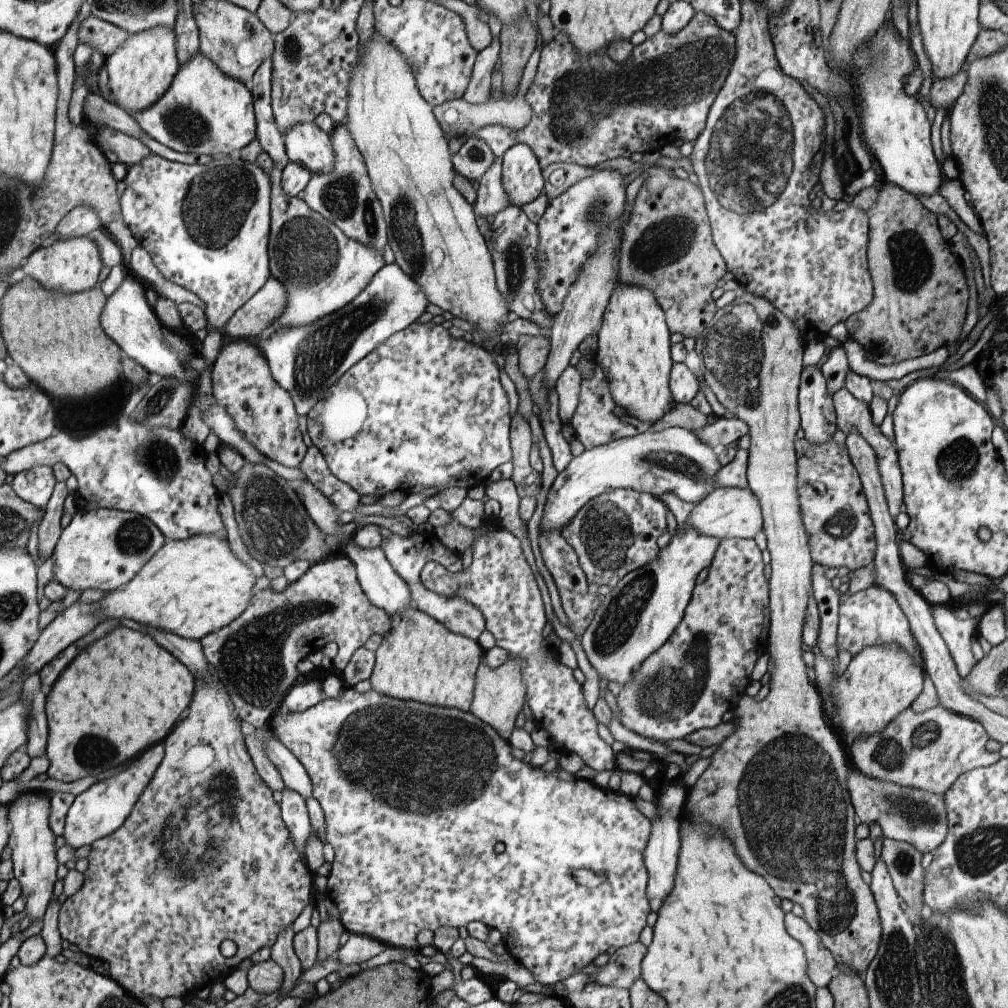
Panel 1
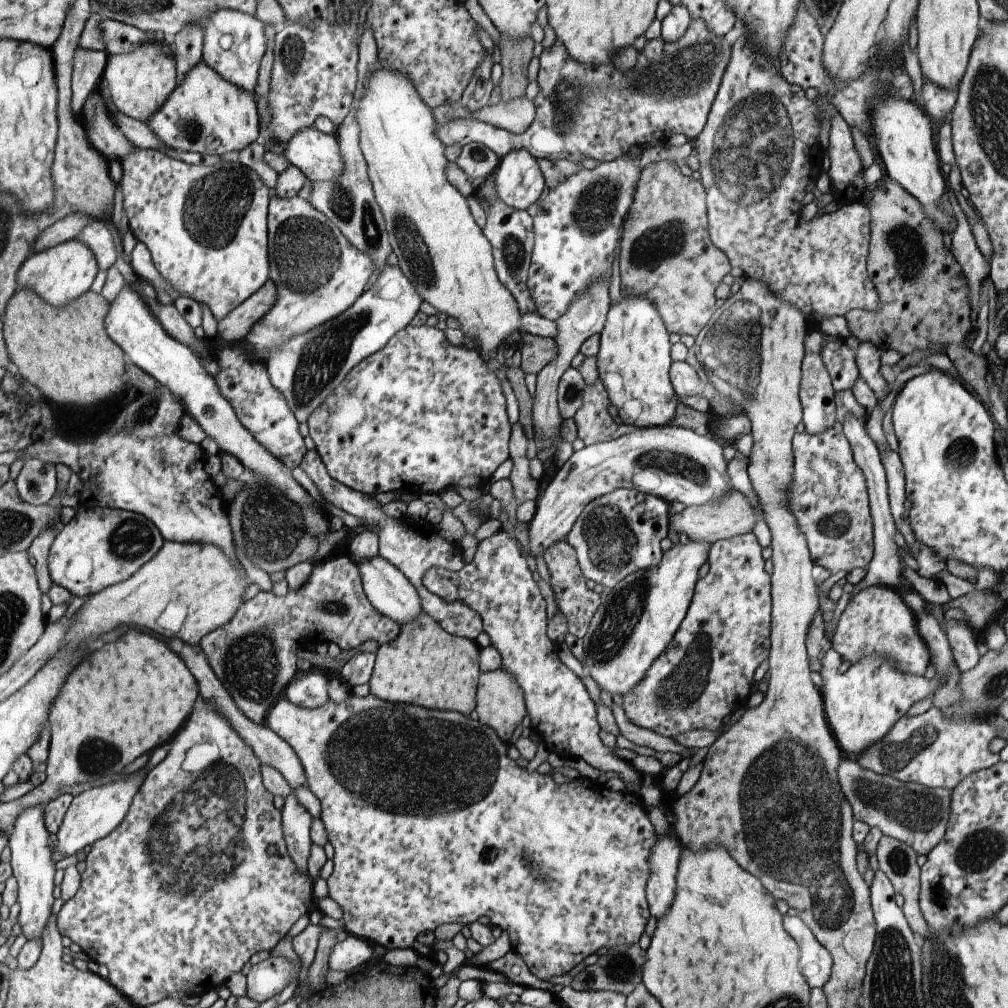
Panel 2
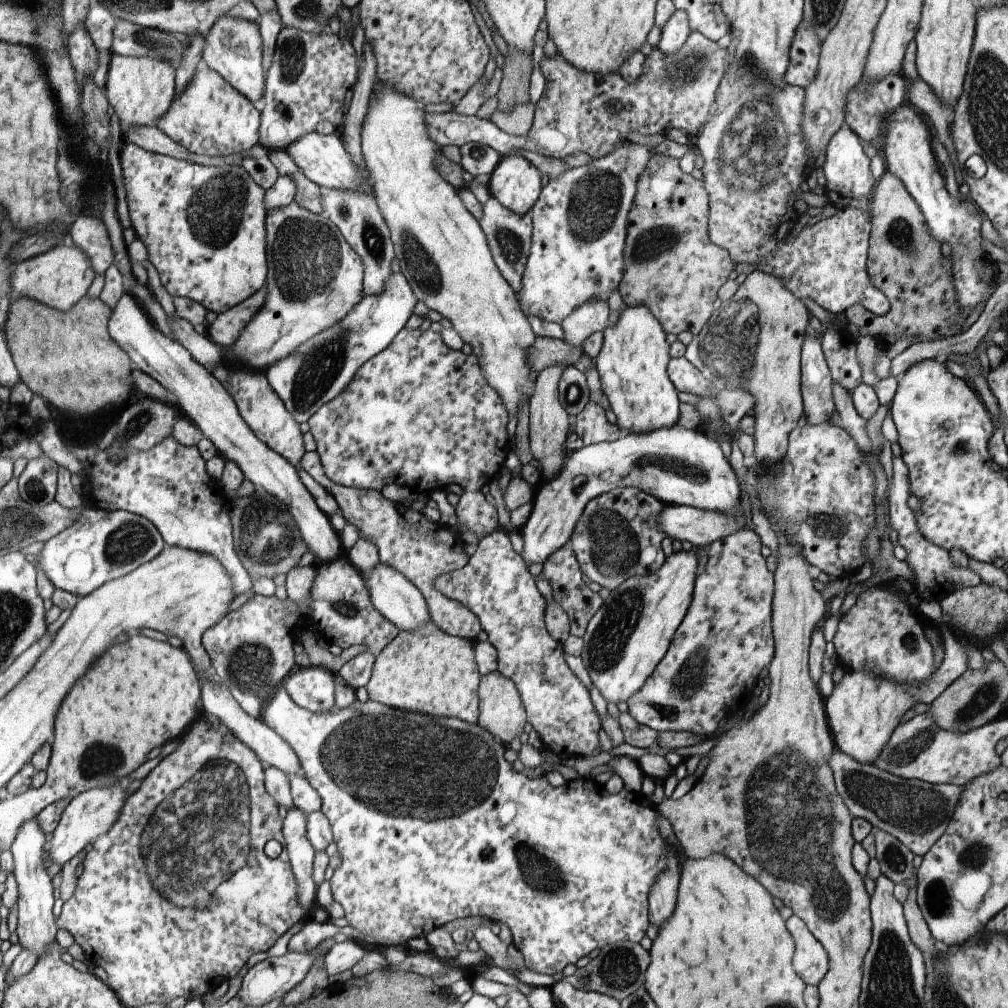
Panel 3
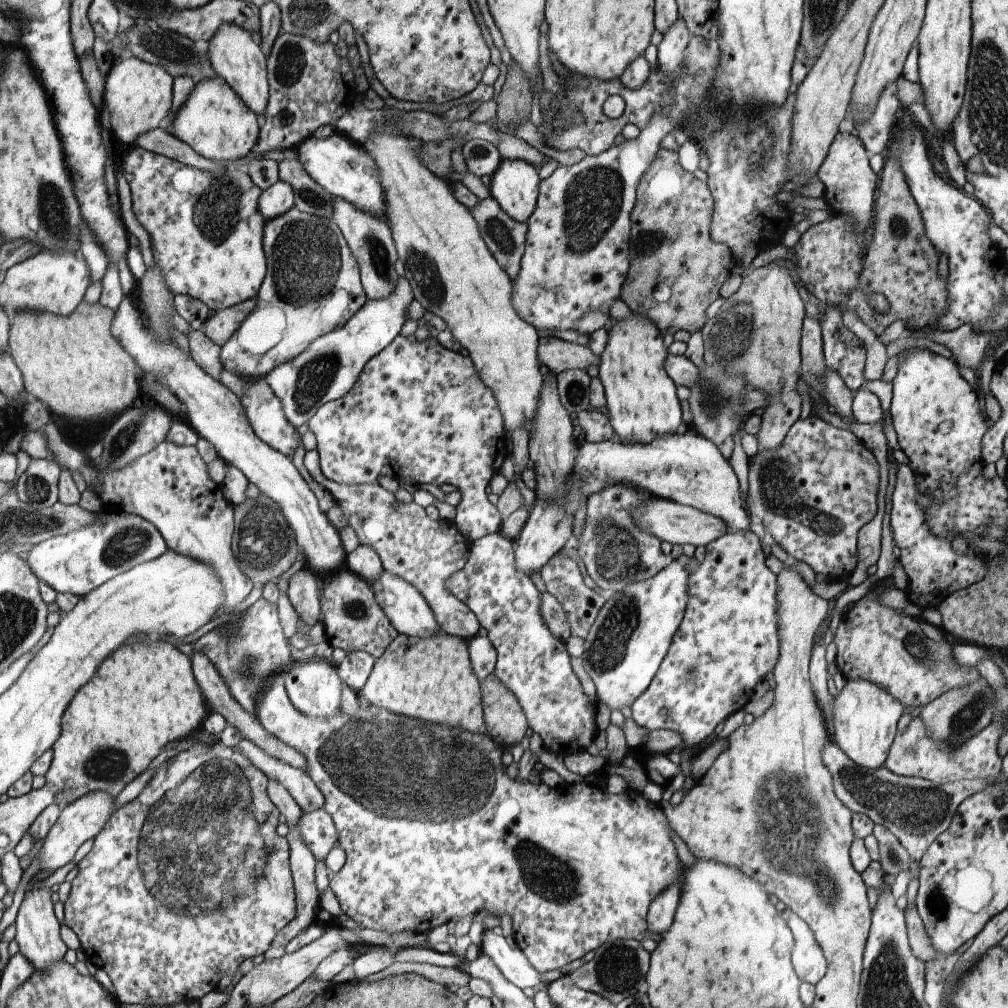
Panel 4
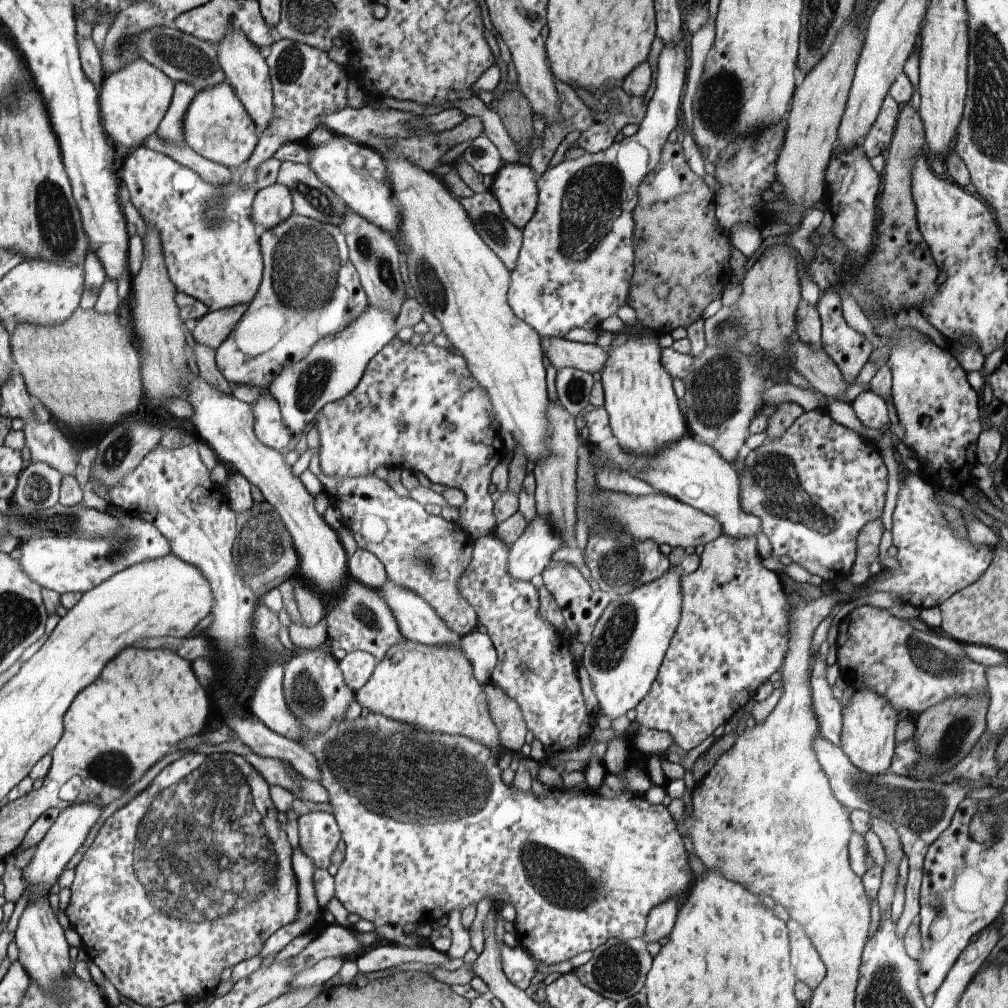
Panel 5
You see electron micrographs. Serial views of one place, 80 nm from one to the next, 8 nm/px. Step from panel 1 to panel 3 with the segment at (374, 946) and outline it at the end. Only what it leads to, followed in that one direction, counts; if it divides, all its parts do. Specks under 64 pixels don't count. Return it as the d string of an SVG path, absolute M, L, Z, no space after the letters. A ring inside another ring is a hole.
M347 939L340 944L335 943L325 954L324 970L328 976L351 970L366 954L366 950L355 940Z

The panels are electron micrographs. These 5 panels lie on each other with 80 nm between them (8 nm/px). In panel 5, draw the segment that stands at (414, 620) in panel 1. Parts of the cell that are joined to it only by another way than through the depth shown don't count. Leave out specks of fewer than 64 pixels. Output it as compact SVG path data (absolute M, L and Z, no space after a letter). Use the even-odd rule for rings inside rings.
M402 639L389 648L368 682L357 690L357 701L370 712L424 729L473 738L494 754L504 754L492 722L487 696L473 673L473 663L458 645L427 645Z

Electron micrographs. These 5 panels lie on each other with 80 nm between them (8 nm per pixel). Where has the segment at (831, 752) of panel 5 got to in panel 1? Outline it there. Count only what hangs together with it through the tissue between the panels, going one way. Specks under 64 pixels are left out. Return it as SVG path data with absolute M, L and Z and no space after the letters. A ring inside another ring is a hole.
M852 765L847 775L847 789L857 821L867 825L878 823L884 837L911 844L923 854L932 853L945 841L948 823L944 796L871 779Z

